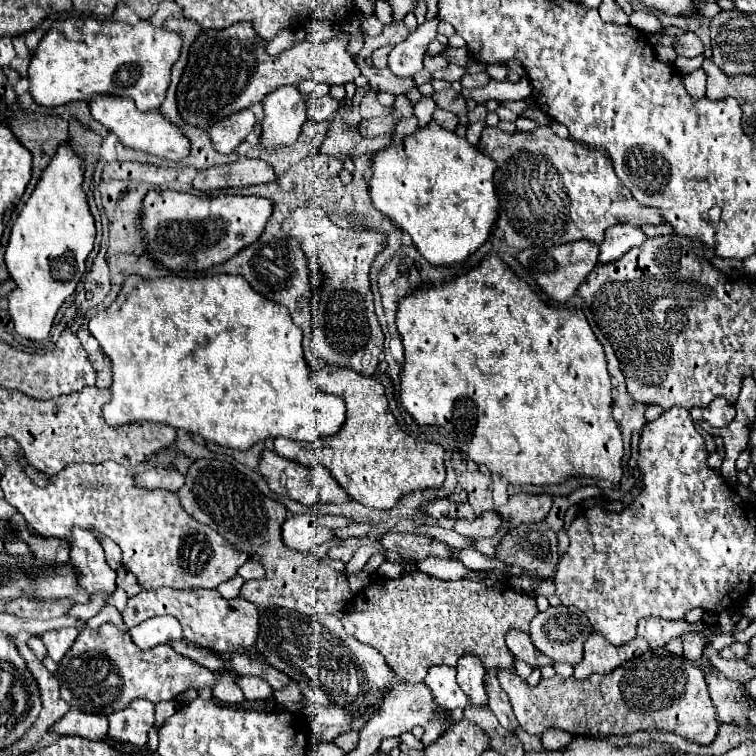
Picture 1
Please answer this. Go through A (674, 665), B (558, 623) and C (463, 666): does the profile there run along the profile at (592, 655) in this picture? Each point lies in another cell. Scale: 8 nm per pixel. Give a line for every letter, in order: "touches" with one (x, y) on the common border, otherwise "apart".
A: touches (612, 670)
B: touches (583, 649)
C: apart

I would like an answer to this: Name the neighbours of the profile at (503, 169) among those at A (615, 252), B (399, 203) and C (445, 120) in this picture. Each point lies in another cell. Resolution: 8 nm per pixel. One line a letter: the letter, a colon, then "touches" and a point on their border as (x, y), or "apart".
A: touches (617, 223)
B: touches (492, 181)
C: apart

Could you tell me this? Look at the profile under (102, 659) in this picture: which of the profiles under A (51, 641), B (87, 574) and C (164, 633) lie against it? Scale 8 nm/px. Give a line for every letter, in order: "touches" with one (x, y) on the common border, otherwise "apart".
A: touches (70, 646)
B: apart
C: touches (140, 647)

